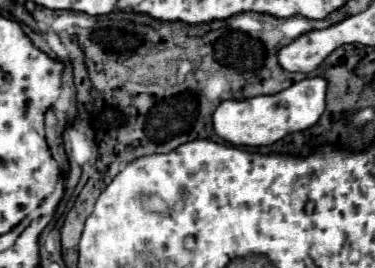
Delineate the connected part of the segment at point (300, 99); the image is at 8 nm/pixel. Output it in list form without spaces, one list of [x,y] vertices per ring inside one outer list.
[[[316,76],[306,78],[302,82],[292,84],[288,90],[282,90],[272,96],[256,96],[248,100],[228,100],[222,102],[214,116],[214,132],[234,144],[234,146],[270,146],[284,138],[290,132],[300,132],[318,122],[324,112],[324,90],[327,89],[326,79]]]

